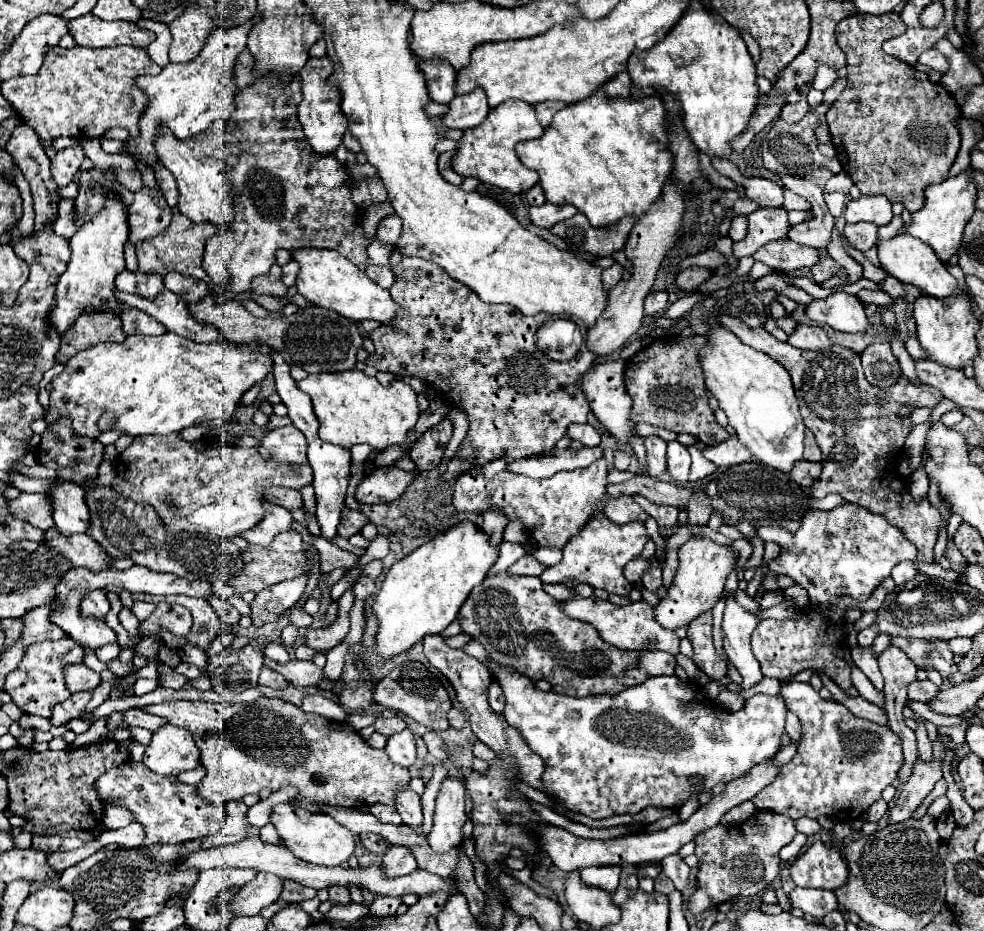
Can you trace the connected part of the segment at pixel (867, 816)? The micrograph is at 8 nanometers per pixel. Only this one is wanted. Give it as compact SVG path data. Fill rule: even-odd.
M878 800L876 804L872 804L872 806L864 812L864 820L866 820L866 822L880 822L880 820L884 818L886 810L888 810L888 804L886 804L884 800Z

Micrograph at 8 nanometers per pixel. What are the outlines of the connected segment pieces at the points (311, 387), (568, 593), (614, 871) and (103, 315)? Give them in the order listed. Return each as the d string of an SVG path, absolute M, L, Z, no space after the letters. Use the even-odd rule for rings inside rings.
M356 368L344 372L308 374L296 384L312 398L314 414L320 420L320 438L344 448L362 442L370 444L372 450L384 450L392 444L404 444L408 440L408 432L414 428L420 416L416 392L406 382L394 380L390 388L386 388L376 378L366 376Z
M544 584L544 590L546 590L552 598L556 598L558 602L564 602L564 600L576 596L576 592L570 590L570 588L566 588L564 584Z
M619 865L590 866L590 868L580 868L580 880L588 888L602 888L606 892L614 892L618 888L622 868Z
M90 312L90 314L82 314L70 328L68 328L68 334L62 334L62 344L60 344L60 350L56 356L74 356L78 354L80 350L84 348L90 348L90 346L96 346L100 342L120 342L124 340L126 334L124 334L124 328L122 328L122 322L116 314L112 312Z

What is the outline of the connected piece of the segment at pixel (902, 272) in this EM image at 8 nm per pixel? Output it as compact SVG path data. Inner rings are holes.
M898 234L892 240L886 240L886 242L878 244L878 258L880 258L880 266L890 276L898 278L904 284L912 284L912 286L920 288L920 292L926 294L926 296L948 298L948 296L958 294L956 278L948 272L946 264L936 258L934 250L928 244L924 244L922 240L916 240L916 238L908 236L908 234Z

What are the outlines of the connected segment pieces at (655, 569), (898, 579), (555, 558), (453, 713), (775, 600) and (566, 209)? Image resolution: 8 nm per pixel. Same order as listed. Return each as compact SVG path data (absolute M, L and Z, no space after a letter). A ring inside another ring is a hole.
M652 556L652 566L644 572L642 584L644 584L644 588L650 590L650 592L656 592L658 588L662 588L662 568L660 568L656 556Z
M900 562L900 564L892 570L892 578L894 578L896 586L902 586L904 582L912 580L916 574L918 574L918 570L916 570L914 562Z
M538 548L532 556L534 556L540 564L544 564L544 566L554 566L554 564L560 562L562 550L544 550L544 548Z
M455 707L448 712L448 720L450 720L450 726L456 730L462 730L466 726L466 714Z
M770 591L767 592L760 601L761 609L768 609L784 600L783 591Z
M544 202L542 206L532 206L530 208L530 218L532 218L532 224L536 224L540 228L552 228L556 222L572 218L576 212L578 210L574 206L570 206L570 204L558 206L558 204Z

